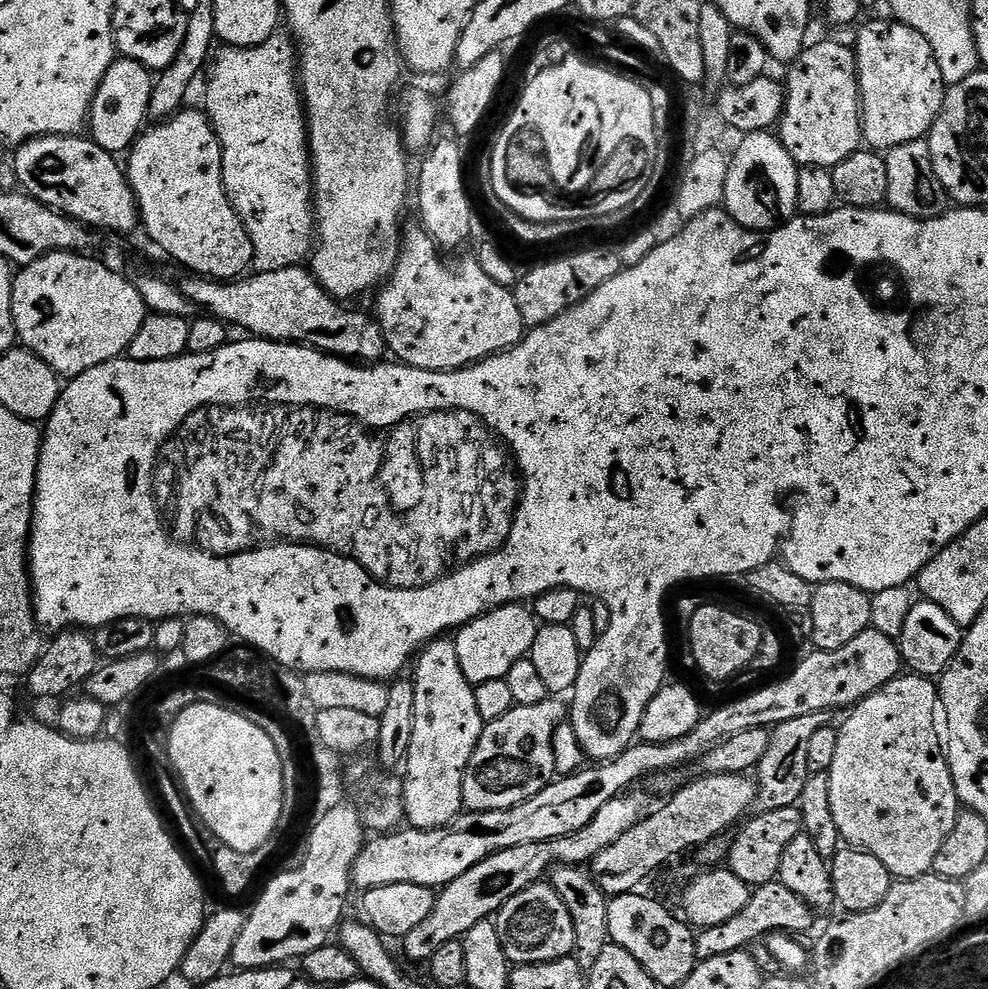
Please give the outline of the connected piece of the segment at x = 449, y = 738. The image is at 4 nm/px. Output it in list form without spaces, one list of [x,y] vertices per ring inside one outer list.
[[[437,638],[424,645],[415,657],[415,668],[416,673],[410,676],[414,686],[414,734],[410,738],[408,758],[402,765],[404,815],[411,827],[434,830],[448,827],[461,815],[464,808],[464,775],[478,746],[478,738],[482,738],[486,722],[482,714],[478,714],[474,685],[466,678],[466,674],[462,674],[455,639]]]

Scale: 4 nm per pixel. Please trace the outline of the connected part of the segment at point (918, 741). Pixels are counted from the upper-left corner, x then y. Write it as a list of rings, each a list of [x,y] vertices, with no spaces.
[[[901,674],[886,686],[882,686],[882,690],[870,694],[845,716],[848,717],[845,718],[844,725],[839,725],[838,728],[838,751],[834,753],[834,762],[827,770],[830,782],[830,810],[834,814],[834,822],[840,831],[841,841],[845,845],[861,848],[864,852],[874,854],[874,858],[878,858],[878,862],[882,862],[882,866],[886,866],[886,870],[890,870],[896,880],[909,880],[929,875],[934,866],[934,857],[938,855],[942,842],[946,842],[950,830],[954,830],[954,822],[962,810],[960,799],[956,797],[954,778],[950,774],[946,748],[942,743],[942,732],[941,729],[940,732],[936,729],[936,716],[938,720],[937,685],[927,676]]]

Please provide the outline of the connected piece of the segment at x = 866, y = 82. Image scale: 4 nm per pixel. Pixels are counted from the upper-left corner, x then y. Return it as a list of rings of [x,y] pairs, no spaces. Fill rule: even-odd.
[[[888,20],[861,23],[854,43],[863,143],[872,150],[925,139],[942,110],[946,91],[930,42],[911,26]]]

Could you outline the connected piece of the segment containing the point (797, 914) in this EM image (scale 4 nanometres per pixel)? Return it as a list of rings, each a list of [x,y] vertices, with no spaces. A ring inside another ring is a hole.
[[[779,882],[764,884],[749,895],[746,906],[739,914],[734,914],[734,918],[722,922],[722,926],[710,926],[696,932],[697,961],[718,958],[718,954],[745,951],[749,946],[763,941],[771,932],[808,932],[812,928],[812,916],[814,909],[802,898],[798,898],[798,894],[794,894],[786,885]]]

